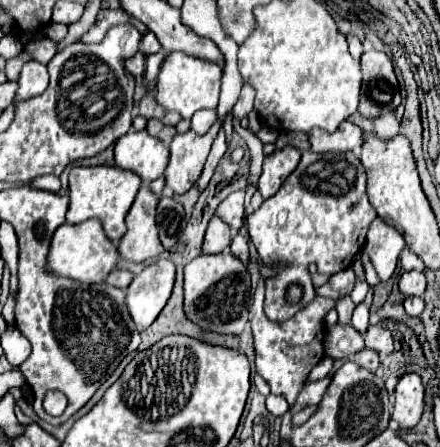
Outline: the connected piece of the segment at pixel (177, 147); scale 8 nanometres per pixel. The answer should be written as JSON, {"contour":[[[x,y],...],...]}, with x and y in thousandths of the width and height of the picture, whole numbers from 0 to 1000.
{"contour":[[[495,275],[468,298],[450,302],[436,289],[423,298],[400,298],[386,320],[386,365],[377,374],[377,418],[395,432],[423,432],[455,396],[477,324],[495,298]]]}

